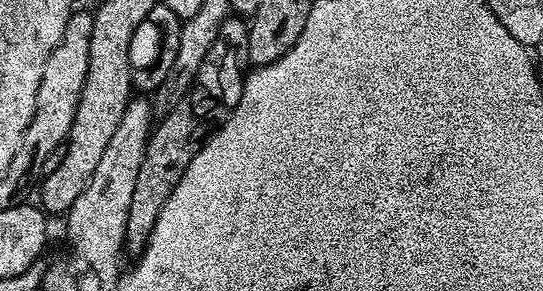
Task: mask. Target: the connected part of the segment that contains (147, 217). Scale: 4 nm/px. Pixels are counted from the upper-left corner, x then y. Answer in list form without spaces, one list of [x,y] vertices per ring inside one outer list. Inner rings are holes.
[[[241,17],[226,18],[220,28],[220,36],[212,44],[204,64],[200,64],[194,77],[195,83],[184,96],[184,100],[180,100],[180,104],[176,104],[170,114],[161,115],[160,121],[151,129],[144,160],[140,164],[140,173],[136,176],[136,189],[132,191],[132,208],[128,212],[124,247],[127,255],[138,256],[146,249],[146,242],[152,236],[152,228],[156,228],[160,208],[168,204],[168,196],[172,196],[172,188],[180,184],[184,168],[192,164],[192,156],[200,152],[211,133],[226,121],[228,102],[226,106],[222,69],[237,50],[238,53],[245,51],[249,31],[249,25]]]

